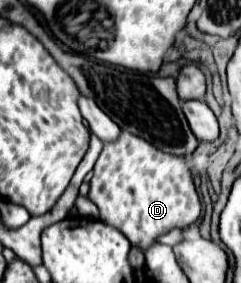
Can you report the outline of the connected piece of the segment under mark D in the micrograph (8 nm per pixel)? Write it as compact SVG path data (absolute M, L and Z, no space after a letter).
M121 132L115 142L103 144L89 184L87 198L97 204L101 220L121 230L131 244L143 250L159 234L189 226L201 216L199 194L185 158L167 154L131 132Z

